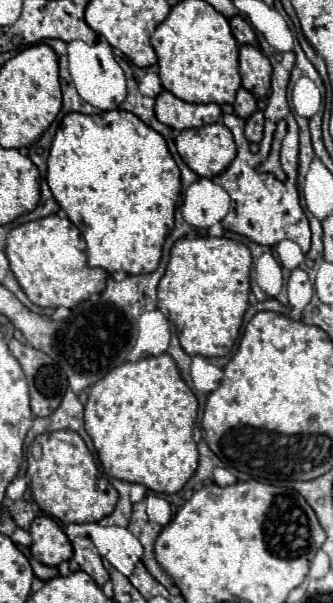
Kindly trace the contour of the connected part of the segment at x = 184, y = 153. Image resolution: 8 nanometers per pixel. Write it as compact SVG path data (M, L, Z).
M223 123L179 131L175 147L181 159L199 175L213 179L225 171L237 155L231 131Z

